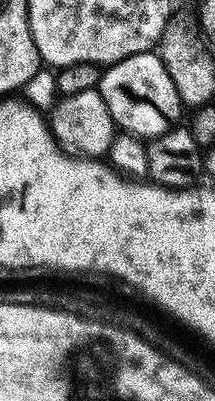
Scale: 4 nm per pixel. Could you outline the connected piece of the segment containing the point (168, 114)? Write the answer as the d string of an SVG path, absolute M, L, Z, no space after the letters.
M155 51L122 58L116 64L107 65L102 73L98 90L106 98L106 106L110 106L117 129L136 137L155 138L181 123L182 105L174 78L170 78L168 67Z

